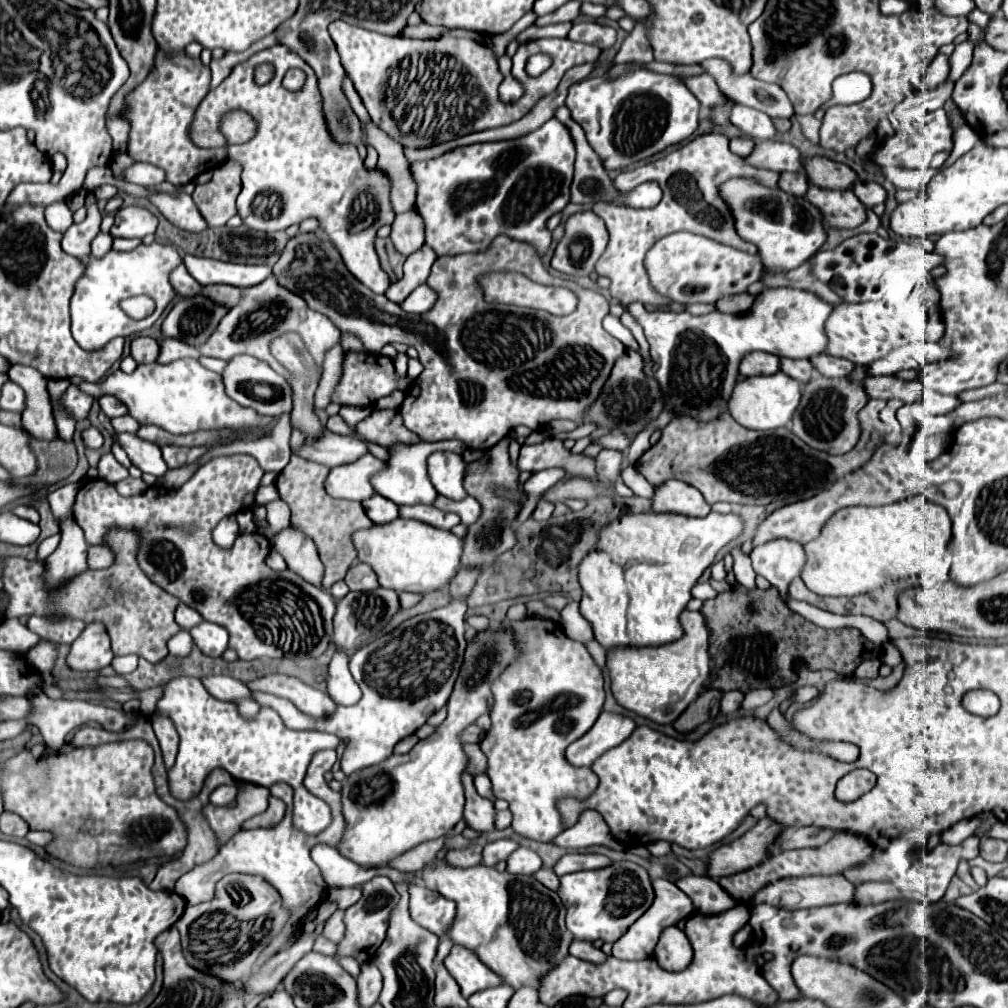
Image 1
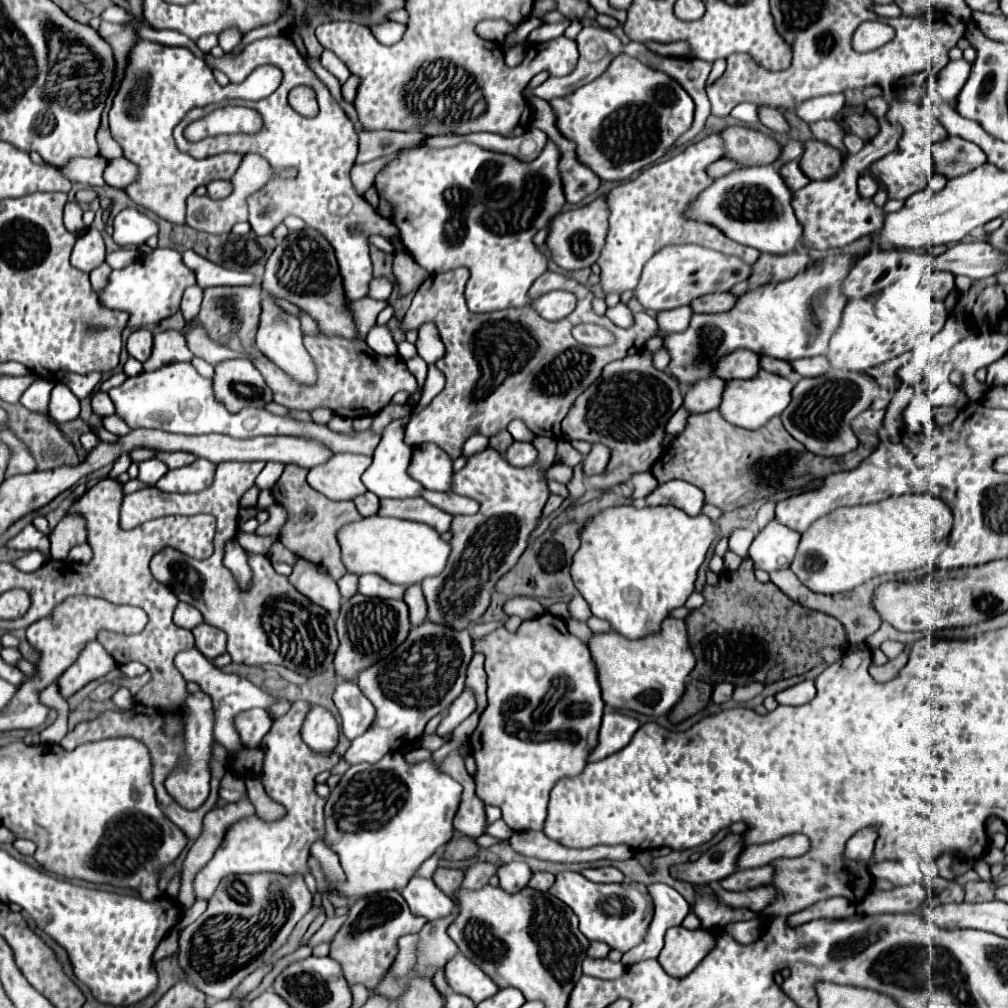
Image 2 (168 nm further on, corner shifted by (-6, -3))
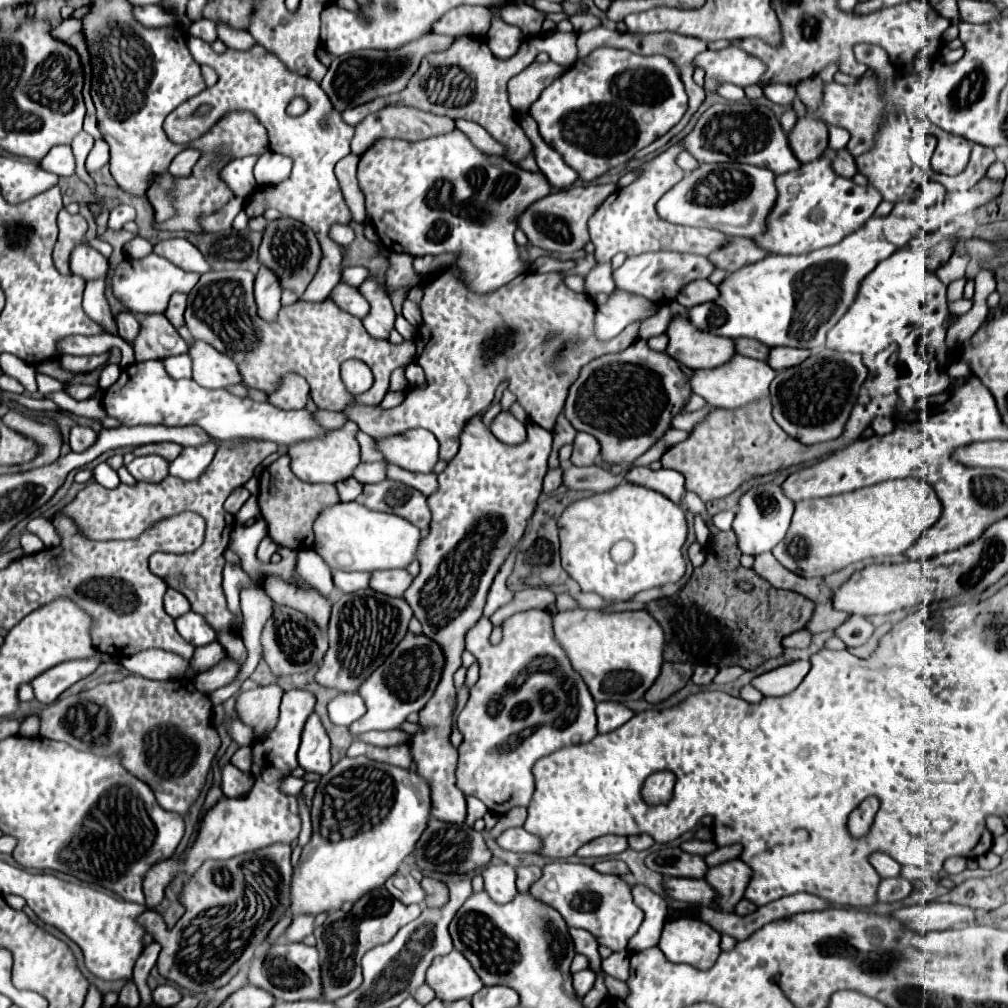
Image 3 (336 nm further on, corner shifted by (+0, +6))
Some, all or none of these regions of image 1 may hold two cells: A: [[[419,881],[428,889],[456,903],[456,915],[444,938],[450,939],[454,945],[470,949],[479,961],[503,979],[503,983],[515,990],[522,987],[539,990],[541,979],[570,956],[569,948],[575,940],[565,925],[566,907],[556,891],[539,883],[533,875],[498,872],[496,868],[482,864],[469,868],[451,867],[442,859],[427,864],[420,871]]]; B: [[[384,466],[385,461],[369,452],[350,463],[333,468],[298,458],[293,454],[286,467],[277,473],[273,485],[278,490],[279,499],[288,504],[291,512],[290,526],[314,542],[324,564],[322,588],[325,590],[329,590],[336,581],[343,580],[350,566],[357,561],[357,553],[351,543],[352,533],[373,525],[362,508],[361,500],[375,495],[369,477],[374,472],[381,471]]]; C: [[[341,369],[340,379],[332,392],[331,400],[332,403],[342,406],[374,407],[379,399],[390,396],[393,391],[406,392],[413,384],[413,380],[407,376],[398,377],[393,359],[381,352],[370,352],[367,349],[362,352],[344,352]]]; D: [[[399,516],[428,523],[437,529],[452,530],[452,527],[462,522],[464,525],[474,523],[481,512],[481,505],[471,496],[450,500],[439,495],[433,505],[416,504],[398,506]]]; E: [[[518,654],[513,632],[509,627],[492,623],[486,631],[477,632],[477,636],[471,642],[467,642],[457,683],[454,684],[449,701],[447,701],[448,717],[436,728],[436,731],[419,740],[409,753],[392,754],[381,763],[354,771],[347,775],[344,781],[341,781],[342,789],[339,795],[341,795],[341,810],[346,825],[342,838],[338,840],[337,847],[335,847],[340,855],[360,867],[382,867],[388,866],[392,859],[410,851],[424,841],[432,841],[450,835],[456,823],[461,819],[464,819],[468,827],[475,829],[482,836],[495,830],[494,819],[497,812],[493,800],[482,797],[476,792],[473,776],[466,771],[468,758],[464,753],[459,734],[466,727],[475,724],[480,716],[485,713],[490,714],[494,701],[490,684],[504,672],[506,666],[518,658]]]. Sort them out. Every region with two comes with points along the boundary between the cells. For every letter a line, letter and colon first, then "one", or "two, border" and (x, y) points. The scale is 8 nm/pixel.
A: one
B: two, border (330, 468), (323, 480), (322, 488), (336, 498), (360, 502)
C: one
D: two, border (432, 506), (436, 506), (444, 511), (453, 512), (461, 521)
E: two, border (465, 771), (460, 776), (464, 793), (463, 818)

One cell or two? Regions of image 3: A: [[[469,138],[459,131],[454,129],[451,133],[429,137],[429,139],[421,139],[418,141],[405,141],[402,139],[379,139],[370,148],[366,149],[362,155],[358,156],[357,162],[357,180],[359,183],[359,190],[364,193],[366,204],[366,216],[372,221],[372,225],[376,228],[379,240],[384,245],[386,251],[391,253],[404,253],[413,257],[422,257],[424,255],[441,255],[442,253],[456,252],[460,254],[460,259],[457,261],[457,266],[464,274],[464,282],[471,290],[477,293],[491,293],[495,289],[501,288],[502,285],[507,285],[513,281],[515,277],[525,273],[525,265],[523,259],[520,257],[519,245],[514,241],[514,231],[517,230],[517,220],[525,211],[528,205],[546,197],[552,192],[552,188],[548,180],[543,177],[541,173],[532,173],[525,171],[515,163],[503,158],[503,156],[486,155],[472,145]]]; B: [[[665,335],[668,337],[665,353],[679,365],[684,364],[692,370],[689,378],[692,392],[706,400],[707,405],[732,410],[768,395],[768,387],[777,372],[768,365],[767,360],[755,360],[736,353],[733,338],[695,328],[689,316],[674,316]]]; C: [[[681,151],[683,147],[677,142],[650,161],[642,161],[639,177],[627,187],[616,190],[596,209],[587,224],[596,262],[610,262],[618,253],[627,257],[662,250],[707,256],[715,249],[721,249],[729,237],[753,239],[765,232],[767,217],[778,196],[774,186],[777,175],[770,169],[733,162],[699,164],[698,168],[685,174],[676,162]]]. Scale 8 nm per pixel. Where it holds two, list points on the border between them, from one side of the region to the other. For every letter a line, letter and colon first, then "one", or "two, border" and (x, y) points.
A: one
B: two, border (736, 353), (716, 367), (694, 368), (692, 370)
C: two, border (685, 175), (655, 203), (655, 212), (669, 222), (712, 228), (729, 236)

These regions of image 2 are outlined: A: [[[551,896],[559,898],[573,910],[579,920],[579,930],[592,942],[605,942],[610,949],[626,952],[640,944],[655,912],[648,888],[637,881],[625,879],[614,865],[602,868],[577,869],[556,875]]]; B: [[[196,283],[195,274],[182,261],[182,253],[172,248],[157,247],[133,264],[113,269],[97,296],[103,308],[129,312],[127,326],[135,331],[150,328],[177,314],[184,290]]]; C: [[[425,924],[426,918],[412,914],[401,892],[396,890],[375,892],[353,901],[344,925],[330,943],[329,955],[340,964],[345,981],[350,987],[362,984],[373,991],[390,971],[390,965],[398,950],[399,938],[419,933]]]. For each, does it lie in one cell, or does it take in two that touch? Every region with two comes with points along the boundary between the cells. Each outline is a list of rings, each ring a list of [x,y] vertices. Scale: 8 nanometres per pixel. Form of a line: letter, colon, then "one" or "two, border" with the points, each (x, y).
A: two, border (580, 869), (580, 873), (591, 881), (619, 882), (624, 880)
B: one
C: one

